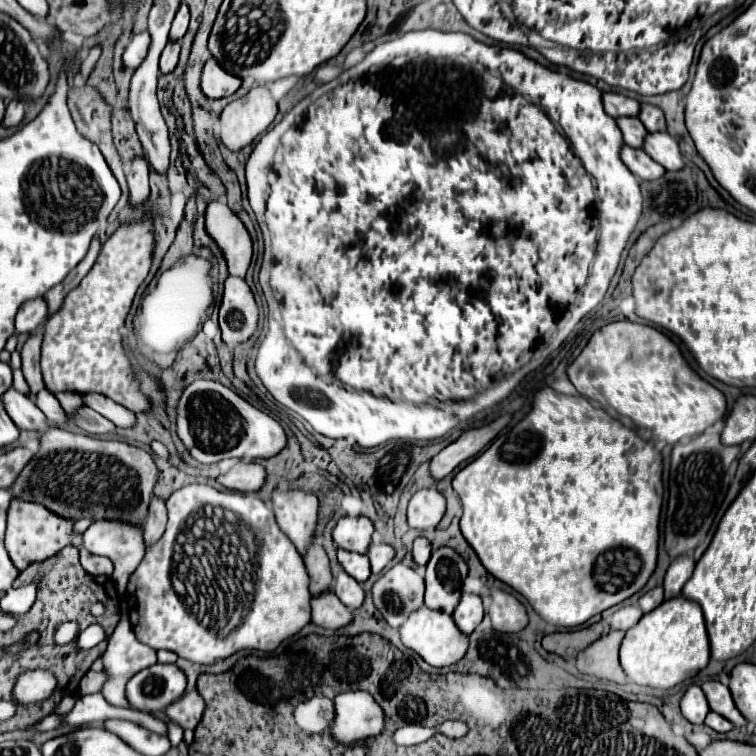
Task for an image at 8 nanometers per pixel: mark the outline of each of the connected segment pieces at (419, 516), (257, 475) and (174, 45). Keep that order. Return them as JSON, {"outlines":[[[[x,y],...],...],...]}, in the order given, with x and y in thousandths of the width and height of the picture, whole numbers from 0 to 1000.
{"outlines":[[[[565,644],[544,657],[538,673],[538,689],[544,700],[554,702],[575,700],[586,679],[589,679],[589,657],[575,644]]],[[[313,612],[306,623],[287,631],[298,647],[311,649],[337,649],[351,639],[351,620],[340,612]]],[[[224,52],[221,60],[218,60],[218,65],[216,65],[216,70],[213,70],[213,83],[210,83],[213,97],[229,94],[231,86],[234,86],[234,78],[237,78],[237,54]]]]}

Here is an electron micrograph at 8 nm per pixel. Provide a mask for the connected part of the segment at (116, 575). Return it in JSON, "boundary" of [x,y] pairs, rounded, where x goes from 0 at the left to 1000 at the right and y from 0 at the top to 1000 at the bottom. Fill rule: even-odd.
{"boundary":[[[128,689],[107,708],[107,718],[118,731],[139,734],[149,742],[148,766],[156,786],[164,787],[173,758],[192,734],[187,702],[160,689]]]}

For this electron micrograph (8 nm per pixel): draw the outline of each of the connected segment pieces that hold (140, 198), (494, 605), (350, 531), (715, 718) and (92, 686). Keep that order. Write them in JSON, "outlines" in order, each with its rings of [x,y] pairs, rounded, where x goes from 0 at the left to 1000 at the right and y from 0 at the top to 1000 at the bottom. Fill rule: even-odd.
{"outlines":[[[[179,210],[173,216],[173,224],[168,229],[168,245],[171,245],[171,271],[184,274],[192,271],[197,263],[197,239],[194,239],[194,213]]],[[[649,779],[649,803],[644,806],[652,832],[663,837],[684,837],[697,827],[694,803],[665,779]]],[[[451,684],[440,700],[440,716],[456,729],[485,731],[491,718],[493,692],[485,684]]],[[[938,940],[935,951],[933,951],[933,959],[935,959],[935,962],[940,962],[943,967],[951,967],[951,970],[962,970],[962,967],[967,967],[967,964],[970,964],[970,959],[967,959],[959,948],[954,948],[954,946],[943,943],[943,940]]],[[[118,888],[106,901],[104,917],[107,921],[131,915],[139,903],[139,890],[126,890]]]]}

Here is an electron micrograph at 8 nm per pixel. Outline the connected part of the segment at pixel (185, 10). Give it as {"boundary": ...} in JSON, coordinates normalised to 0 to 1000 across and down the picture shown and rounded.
{"boundary":[[[239,4],[237,12],[234,12],[234,20],[229,25],[229,36],[226,36],[226,49],[229,52],[239,52],[245,46],[250,36],[250,9],[247,4]]]}

